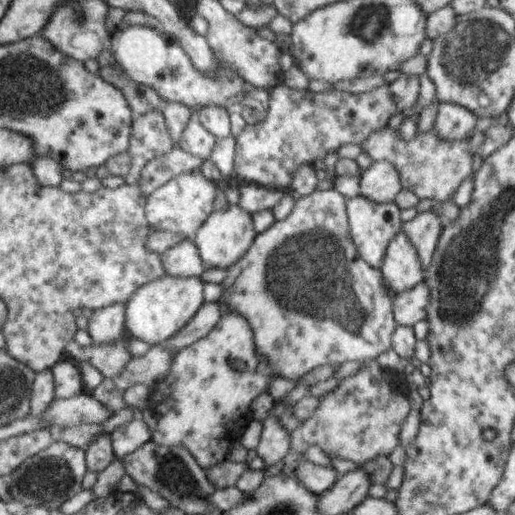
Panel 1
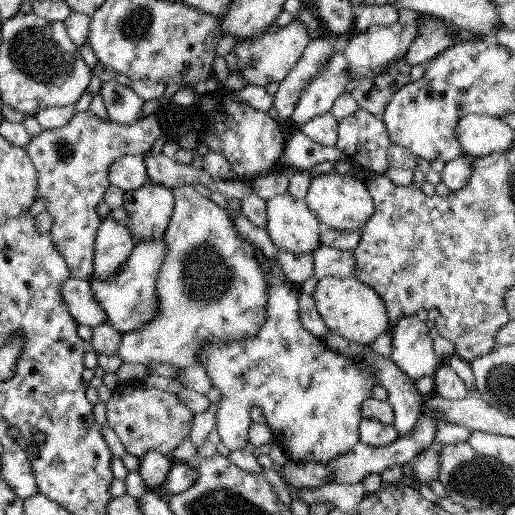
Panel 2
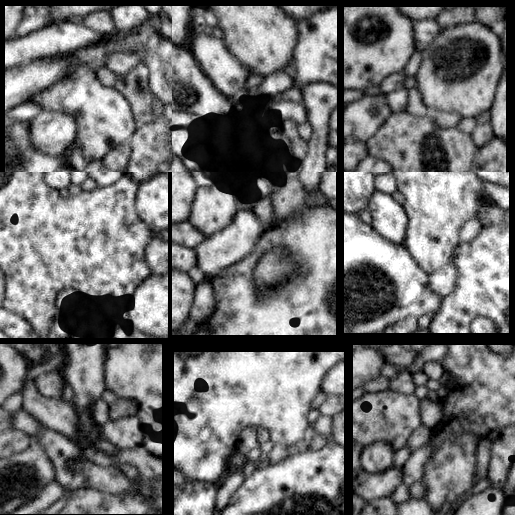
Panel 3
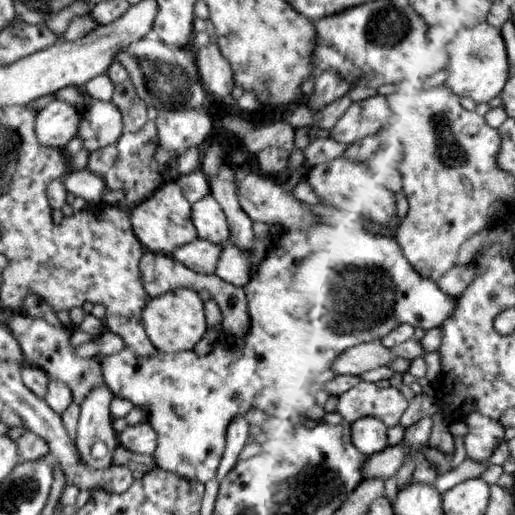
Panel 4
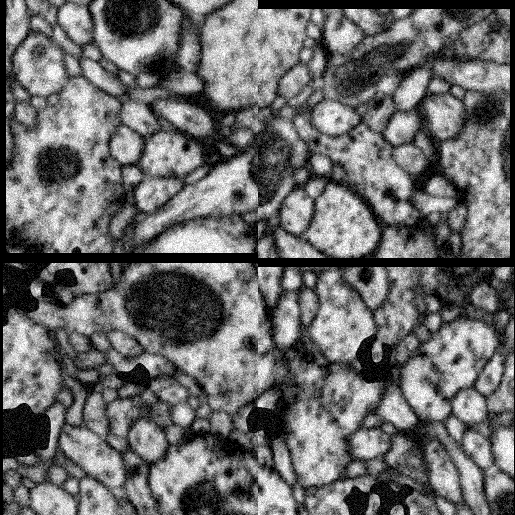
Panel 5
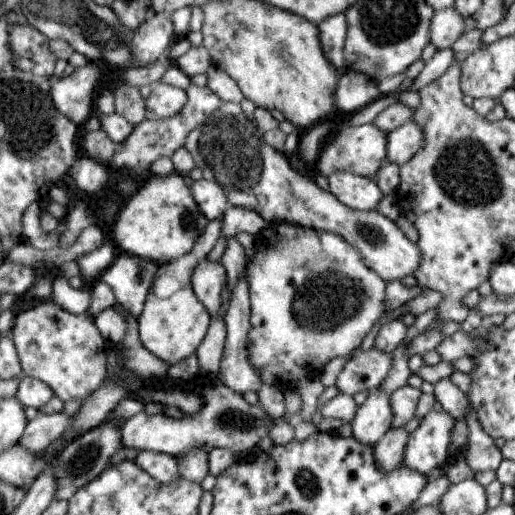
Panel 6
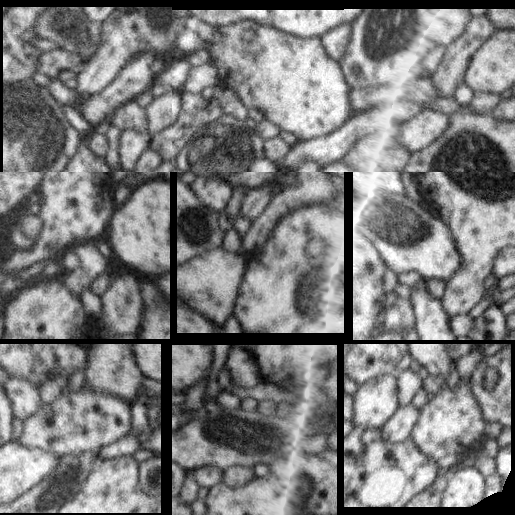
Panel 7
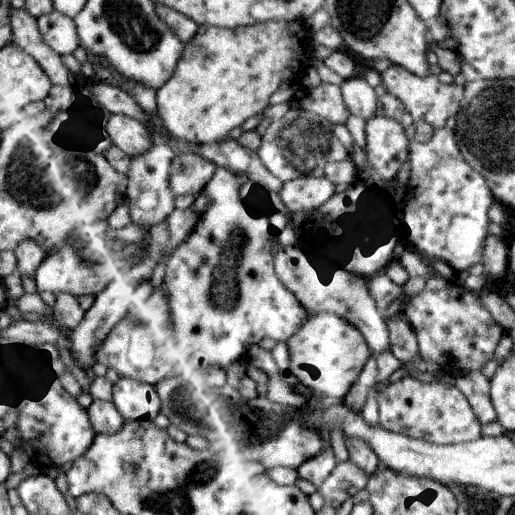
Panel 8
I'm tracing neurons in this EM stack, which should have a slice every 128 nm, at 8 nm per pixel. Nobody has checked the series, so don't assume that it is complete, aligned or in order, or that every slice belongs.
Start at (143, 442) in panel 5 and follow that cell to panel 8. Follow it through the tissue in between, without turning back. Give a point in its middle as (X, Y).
(135, 401)

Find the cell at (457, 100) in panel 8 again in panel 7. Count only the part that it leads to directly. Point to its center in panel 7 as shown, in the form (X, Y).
(136, 79)

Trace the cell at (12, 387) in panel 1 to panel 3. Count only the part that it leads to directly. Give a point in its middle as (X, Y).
(0, 371)

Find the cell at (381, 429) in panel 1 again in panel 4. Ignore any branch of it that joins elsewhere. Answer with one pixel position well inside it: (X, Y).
(366, 399)

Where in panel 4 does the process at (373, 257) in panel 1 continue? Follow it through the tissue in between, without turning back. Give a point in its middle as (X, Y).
(339, 182)

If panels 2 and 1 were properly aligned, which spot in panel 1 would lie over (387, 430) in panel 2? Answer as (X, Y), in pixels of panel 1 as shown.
(125, 431)

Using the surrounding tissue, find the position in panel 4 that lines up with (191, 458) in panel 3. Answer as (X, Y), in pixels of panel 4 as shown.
(186, 454)

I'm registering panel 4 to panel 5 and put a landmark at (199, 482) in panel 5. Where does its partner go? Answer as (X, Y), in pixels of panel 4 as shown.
(314, 460)

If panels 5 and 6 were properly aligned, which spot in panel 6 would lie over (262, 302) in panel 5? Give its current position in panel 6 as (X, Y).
(250, 293)

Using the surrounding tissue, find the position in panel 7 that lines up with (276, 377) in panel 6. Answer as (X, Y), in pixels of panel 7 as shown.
(274, 395)

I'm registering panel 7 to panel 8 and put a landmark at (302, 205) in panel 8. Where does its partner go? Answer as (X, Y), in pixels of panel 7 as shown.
(218, 198)

